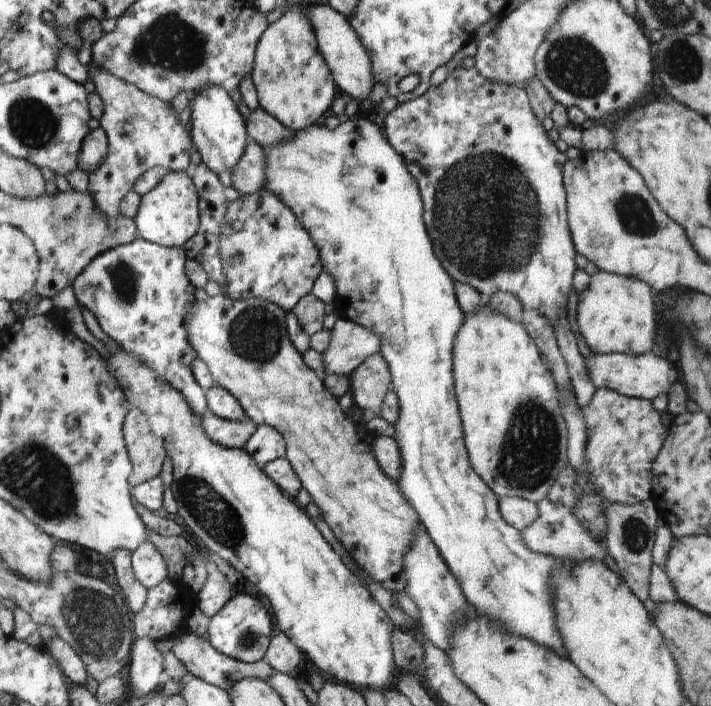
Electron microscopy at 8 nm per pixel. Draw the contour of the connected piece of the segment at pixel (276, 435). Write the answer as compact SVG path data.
M257 425L254 434L245 442L244 449L260 468L285 456L283 436L270 425Z

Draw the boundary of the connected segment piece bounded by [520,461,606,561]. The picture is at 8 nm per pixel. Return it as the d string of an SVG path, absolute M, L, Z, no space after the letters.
M569 461L565 462L565 467L559 472L553 487L539 503L536 503L539 513L537 519L522 529L521 535L524 544L530 550L545 555L556 557L557 559L596 559L604 560L605 547L600 545L595 538L585 529L578 518L574 516L573 508L577 502L573 486L576 484L577 472Z

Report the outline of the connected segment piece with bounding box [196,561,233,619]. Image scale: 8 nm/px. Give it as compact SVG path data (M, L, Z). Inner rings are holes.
M214 561L207 562L207 579L196 595L199 609L210 619L233 597L230 583Z

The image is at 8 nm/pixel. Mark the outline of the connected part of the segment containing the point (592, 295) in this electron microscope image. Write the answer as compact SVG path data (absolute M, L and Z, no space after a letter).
M599 270L590 273L585 291L578 296L576 322L592 354L641 355L653 350L658 325L655 311L656 298L649 284L639 278Z

